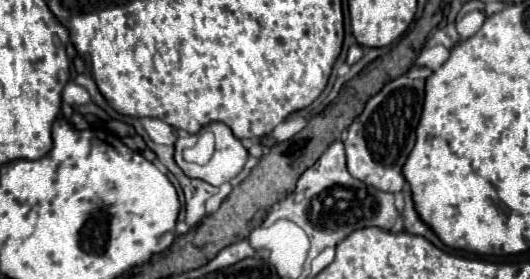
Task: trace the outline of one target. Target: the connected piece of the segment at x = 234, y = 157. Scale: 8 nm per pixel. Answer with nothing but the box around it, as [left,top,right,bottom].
[176,123,248,187]

